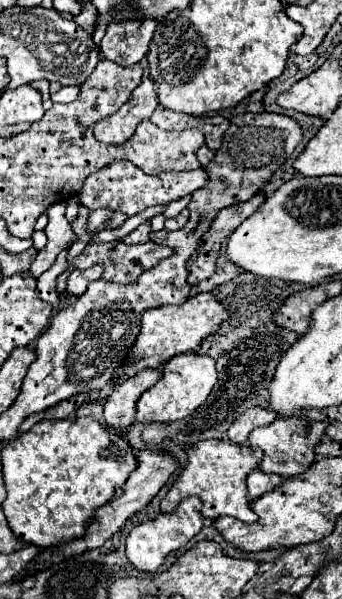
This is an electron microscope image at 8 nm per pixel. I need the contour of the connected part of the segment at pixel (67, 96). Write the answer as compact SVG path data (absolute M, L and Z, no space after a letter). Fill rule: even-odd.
M63 86L57 94L51 94L53 102L73 102L79 96L79 86Z

